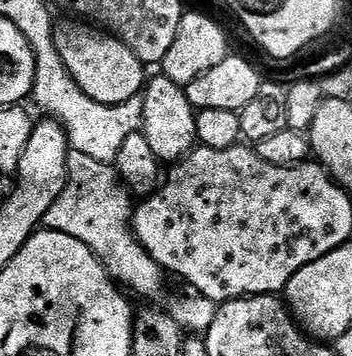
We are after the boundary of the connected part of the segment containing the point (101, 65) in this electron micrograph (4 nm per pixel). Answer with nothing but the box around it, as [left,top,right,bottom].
[52,19,146,105]

